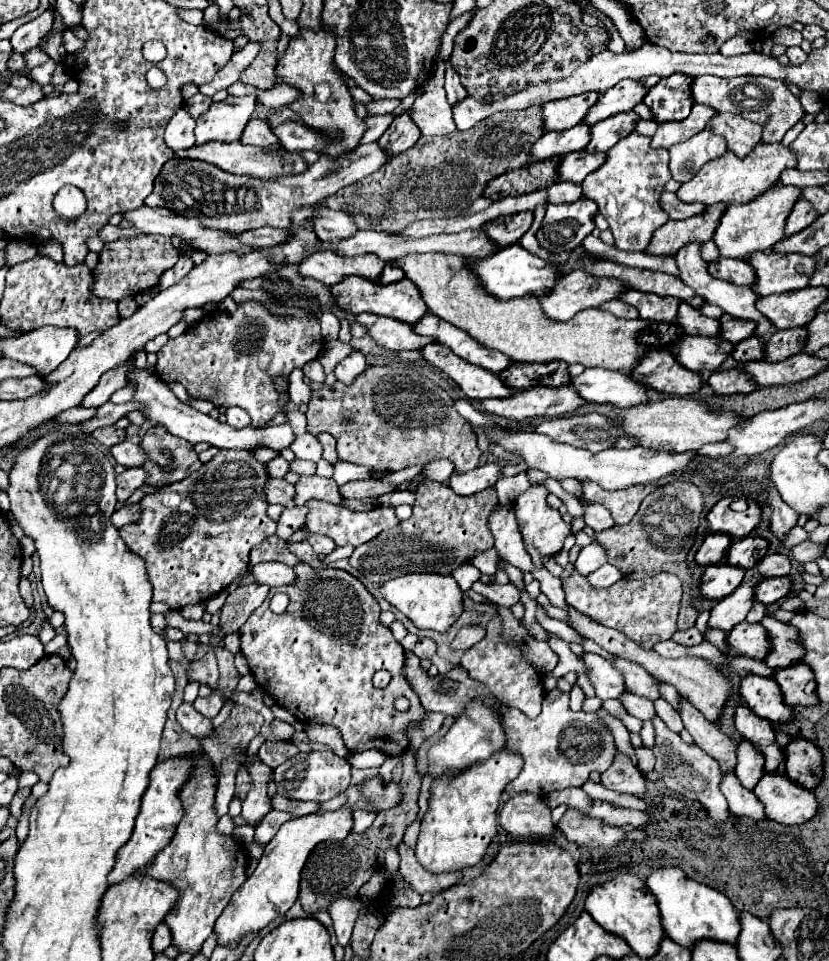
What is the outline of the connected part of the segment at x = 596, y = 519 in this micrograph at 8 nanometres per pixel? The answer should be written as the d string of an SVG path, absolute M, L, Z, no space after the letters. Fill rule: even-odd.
M585 505L585 515L583 515L585 523L593 529L593 531L605 531L615 527L615 521L611 519L611 513L603 507L603 505Z

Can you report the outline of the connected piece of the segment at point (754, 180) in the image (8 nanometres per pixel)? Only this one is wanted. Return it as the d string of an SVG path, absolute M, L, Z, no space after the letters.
M757 143L757 147L745 159L739 159L733 151L727 151L719 159L707 163L689 183L683 183L677 191L681 201L699 201L703 205L713 203L749 203L765 191L773 189L785 169L797 167L795 153L781 143Z

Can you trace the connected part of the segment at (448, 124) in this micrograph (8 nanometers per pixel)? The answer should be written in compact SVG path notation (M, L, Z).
M444 62L437 63L425 80L425 92L414 101L409 110L411 118L419 125L423 135L449 135L455 131L452 107L444 90Z

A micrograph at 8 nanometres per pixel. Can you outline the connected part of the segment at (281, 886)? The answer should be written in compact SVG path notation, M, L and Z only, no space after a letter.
M347 805L339 807L337 811L325 811L325 813L311 813L299 819L285 821L277 835L267 843L263 857L259 859L257 869L251 877L233 893L229 905L223 909L221 917L215 923L215 933L219 935L219 945L231 945L239 941L249 931L259 931L267 927L277 917L285 917L285 913L293 907L293 903L299 897L299 879L301 869L309 857L309 853L315 849L315 845L323 841L341 841L345 839L353 829L353 815Z

